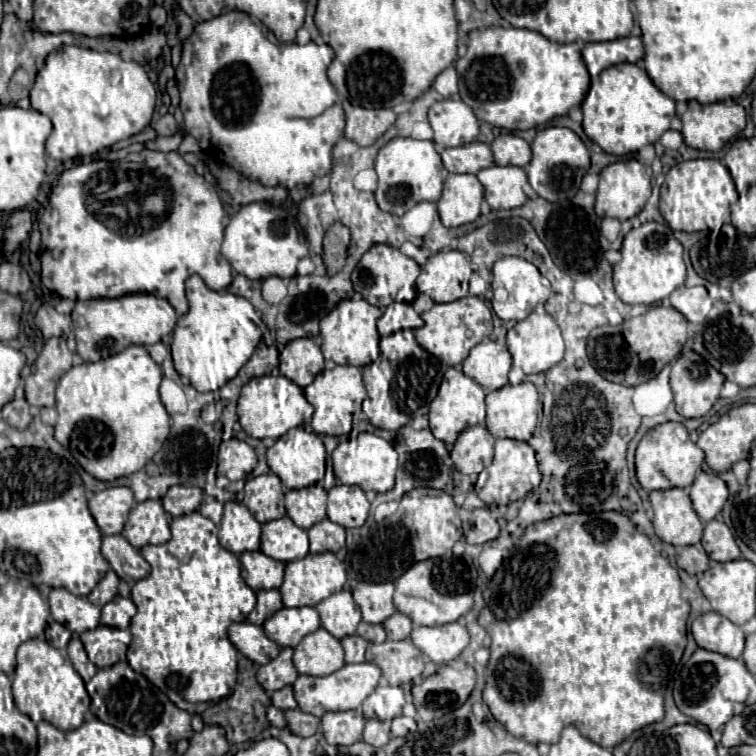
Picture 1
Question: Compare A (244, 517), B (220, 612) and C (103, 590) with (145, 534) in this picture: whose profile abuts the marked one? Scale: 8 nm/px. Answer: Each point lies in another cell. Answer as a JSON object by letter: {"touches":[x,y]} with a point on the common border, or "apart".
{"A":"apart","B":{"touches":[161,543]},"C":"apart"}

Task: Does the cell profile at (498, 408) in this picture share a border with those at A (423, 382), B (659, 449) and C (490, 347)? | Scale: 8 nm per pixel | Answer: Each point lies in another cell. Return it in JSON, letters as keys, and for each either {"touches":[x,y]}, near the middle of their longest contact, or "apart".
{"A":"apart","B":"apart","C":{"touches":[499,388]}}

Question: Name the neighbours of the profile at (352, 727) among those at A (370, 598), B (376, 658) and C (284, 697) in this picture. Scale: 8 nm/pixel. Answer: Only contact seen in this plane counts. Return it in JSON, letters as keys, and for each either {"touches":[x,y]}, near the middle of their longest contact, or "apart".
{"A":"apart","B":"apart","C":"apart"}

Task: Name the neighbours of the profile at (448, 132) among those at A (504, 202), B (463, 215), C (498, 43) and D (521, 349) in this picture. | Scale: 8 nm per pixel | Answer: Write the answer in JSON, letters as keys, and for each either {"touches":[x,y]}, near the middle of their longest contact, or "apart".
{"A":"apart","B":"apart","C":{"touches":[469,107]},"D":"apart"}

